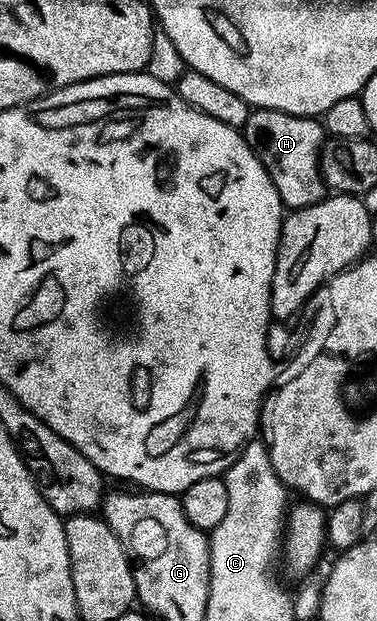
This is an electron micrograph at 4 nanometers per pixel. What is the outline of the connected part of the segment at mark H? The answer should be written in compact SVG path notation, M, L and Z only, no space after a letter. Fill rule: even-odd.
M251 109L244 127L246 143L256 152L268 172L283 207L299 210L327 197L328 187L318 167L318 156L324 145L324 126L317 117L301 118L279 110Z

